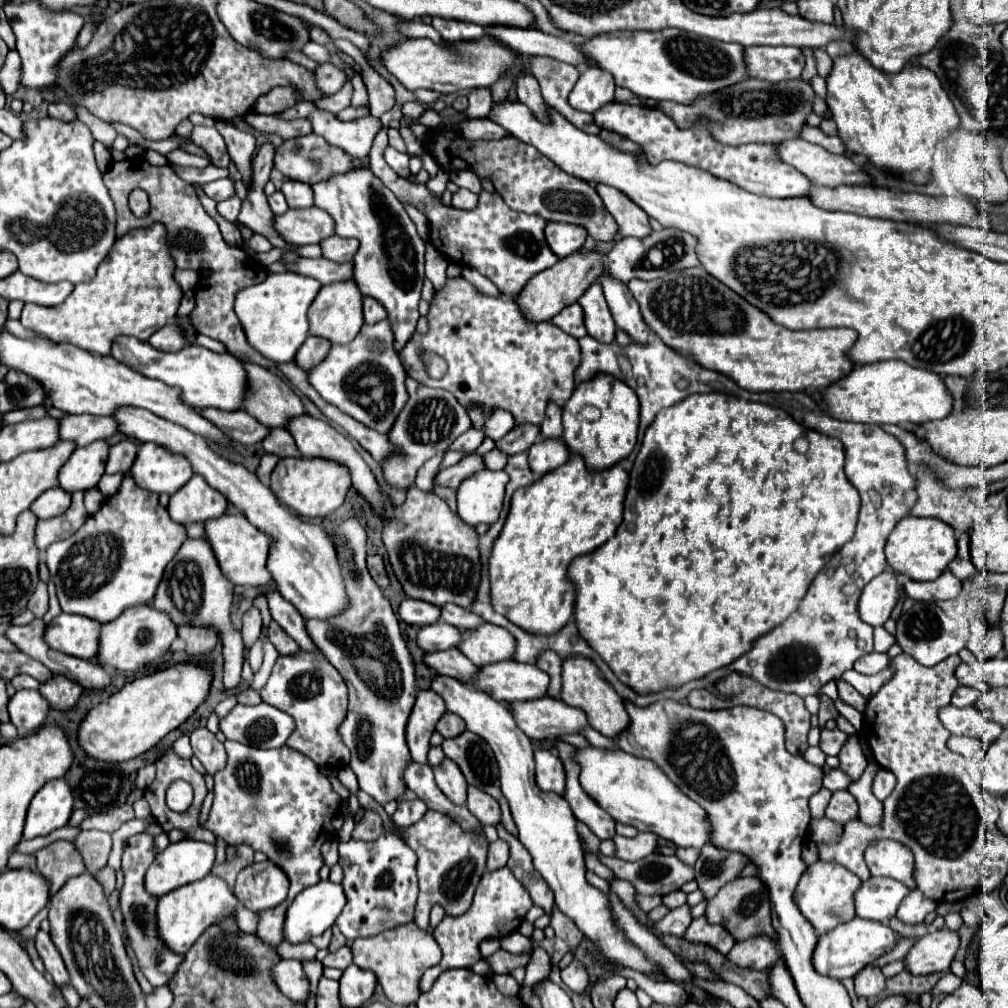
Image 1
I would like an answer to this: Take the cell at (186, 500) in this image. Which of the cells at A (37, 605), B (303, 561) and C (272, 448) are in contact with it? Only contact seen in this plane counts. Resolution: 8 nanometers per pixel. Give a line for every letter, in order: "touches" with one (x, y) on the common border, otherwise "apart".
A: apart
B: touches (212, 486)
C: apart

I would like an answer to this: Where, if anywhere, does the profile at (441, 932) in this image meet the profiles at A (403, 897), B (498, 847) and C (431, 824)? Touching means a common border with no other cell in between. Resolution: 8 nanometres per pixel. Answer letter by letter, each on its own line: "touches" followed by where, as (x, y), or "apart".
A: apart
B: touches (497, 868)
C: touches (472, 899)

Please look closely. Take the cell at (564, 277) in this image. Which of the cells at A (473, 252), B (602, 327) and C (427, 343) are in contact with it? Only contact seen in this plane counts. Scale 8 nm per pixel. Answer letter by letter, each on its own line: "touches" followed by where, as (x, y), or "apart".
A: touches (534, 275)
B: touches (585, 290)
C: touches (524, 316)

